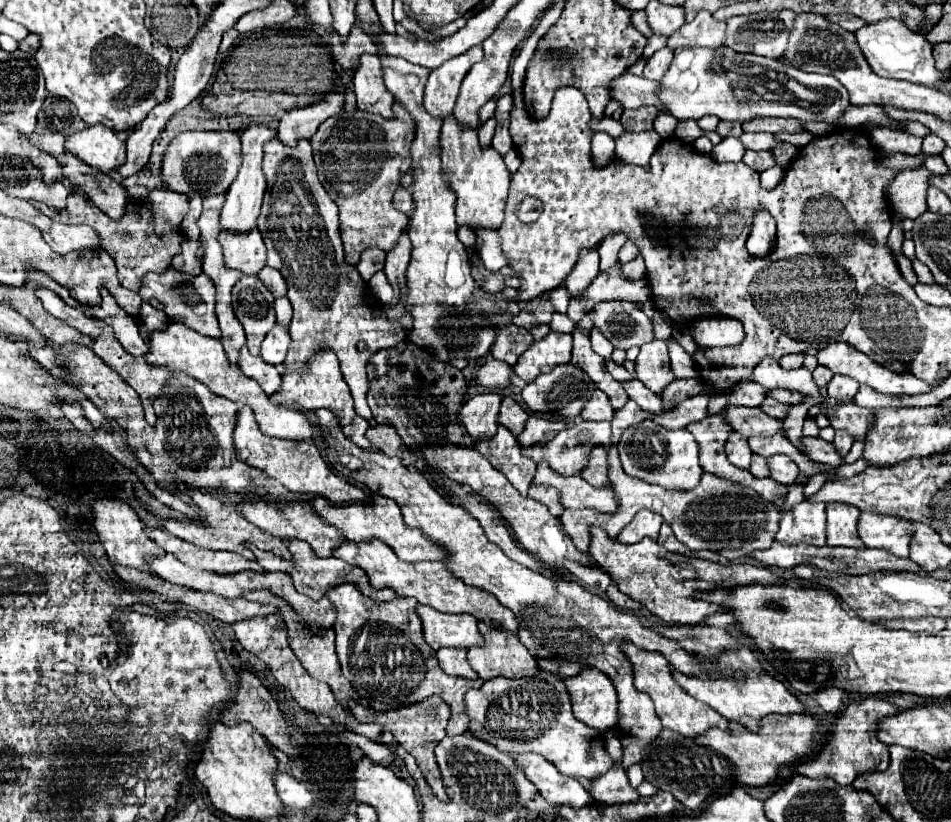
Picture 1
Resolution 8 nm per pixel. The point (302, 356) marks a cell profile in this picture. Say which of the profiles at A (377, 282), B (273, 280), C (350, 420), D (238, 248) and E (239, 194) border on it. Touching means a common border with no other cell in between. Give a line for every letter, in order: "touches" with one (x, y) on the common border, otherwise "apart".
A: touches (373, 294)
B: touches (282, 275)
C: touches (341, 374)
D: touches (264, 244)
E: touches (265, 180)

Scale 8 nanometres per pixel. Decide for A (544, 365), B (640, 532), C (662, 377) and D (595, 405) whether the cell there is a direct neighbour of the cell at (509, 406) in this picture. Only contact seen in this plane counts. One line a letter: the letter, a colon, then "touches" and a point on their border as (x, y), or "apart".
A: apart
B: apart
C: apart
D: apart

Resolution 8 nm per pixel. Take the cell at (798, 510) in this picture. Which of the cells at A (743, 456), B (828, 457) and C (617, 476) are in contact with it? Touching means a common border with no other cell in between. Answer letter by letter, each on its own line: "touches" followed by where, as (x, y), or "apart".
A: apart
B: apart
C: touches (778, 527)

